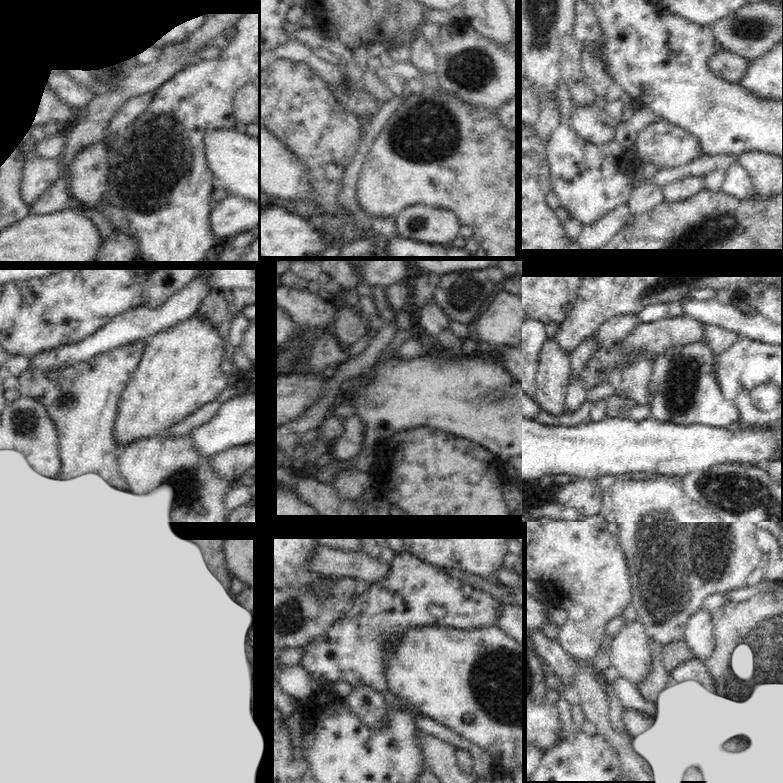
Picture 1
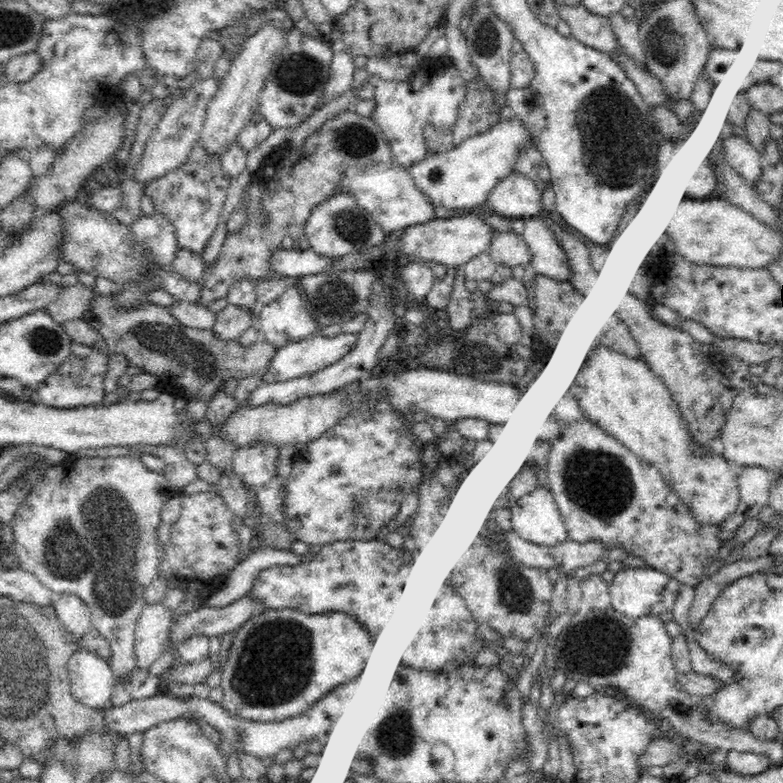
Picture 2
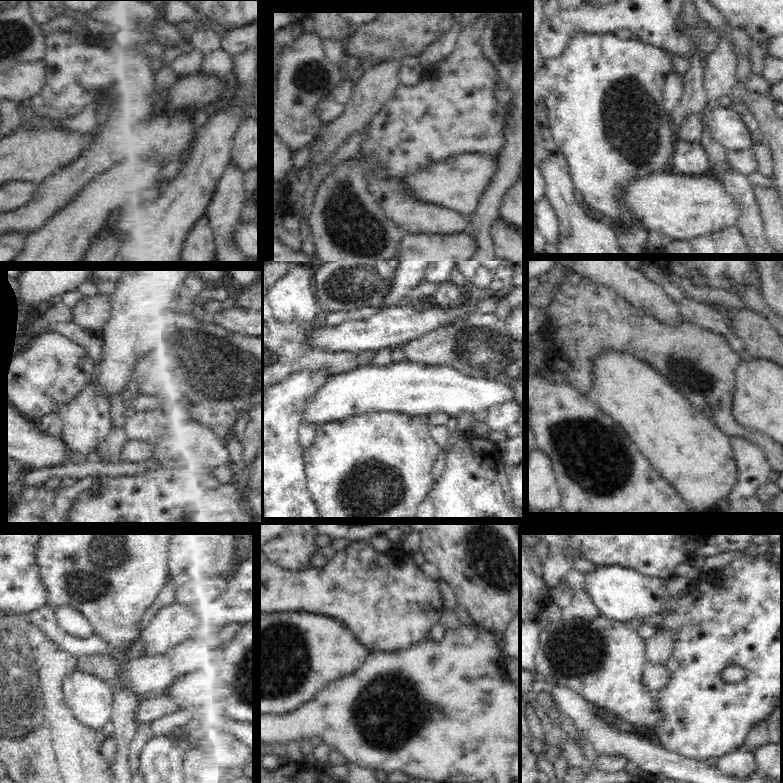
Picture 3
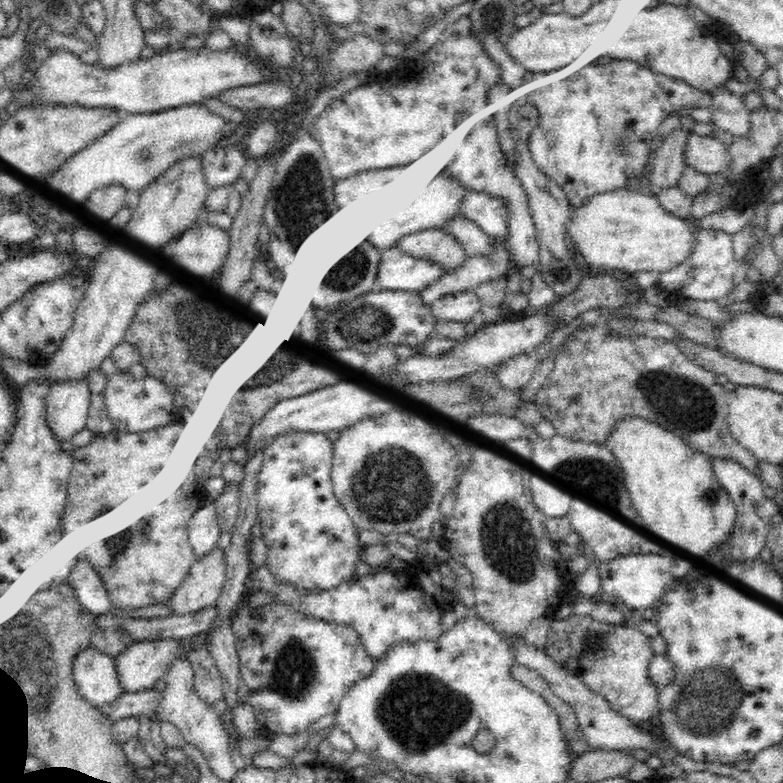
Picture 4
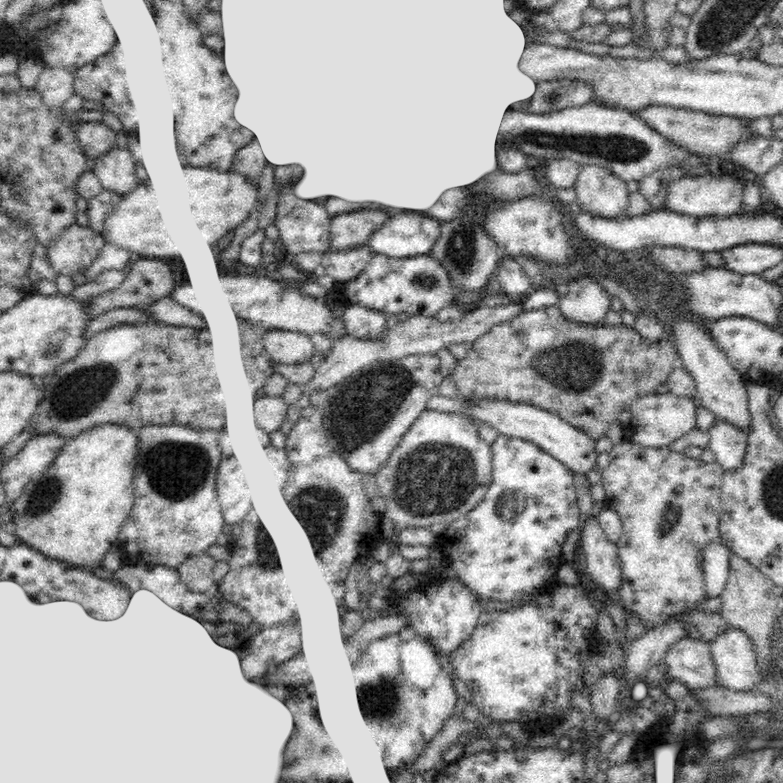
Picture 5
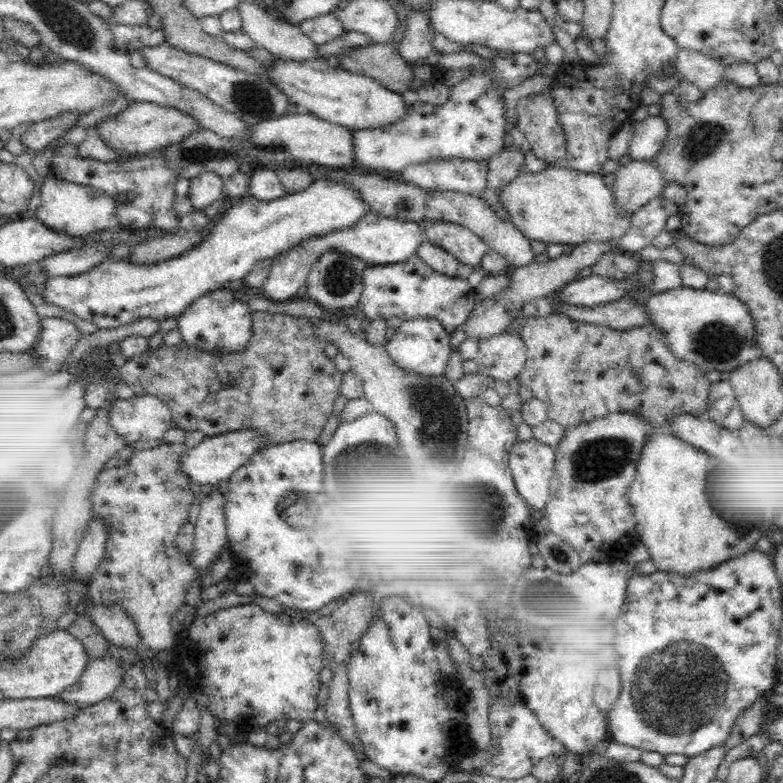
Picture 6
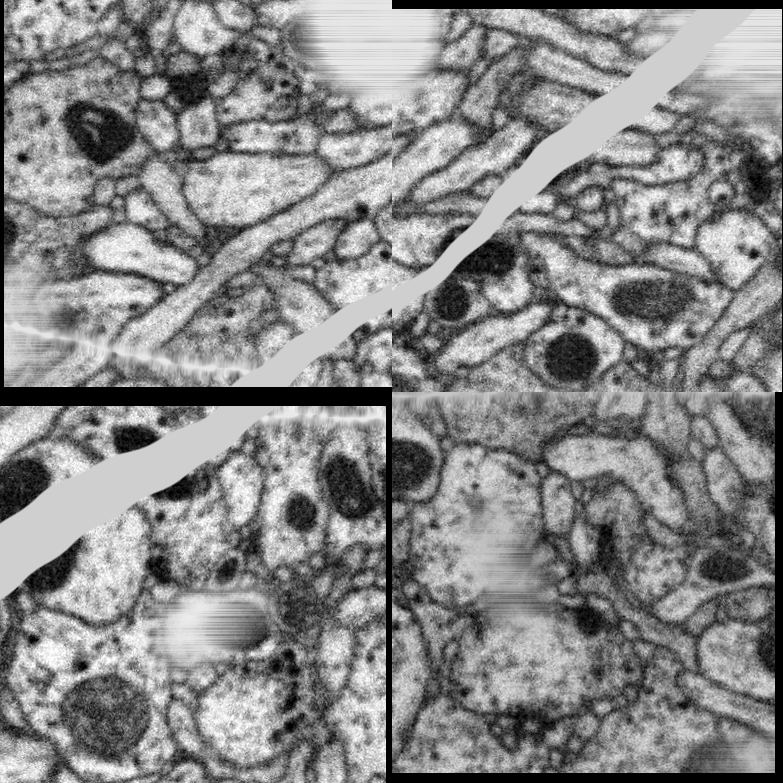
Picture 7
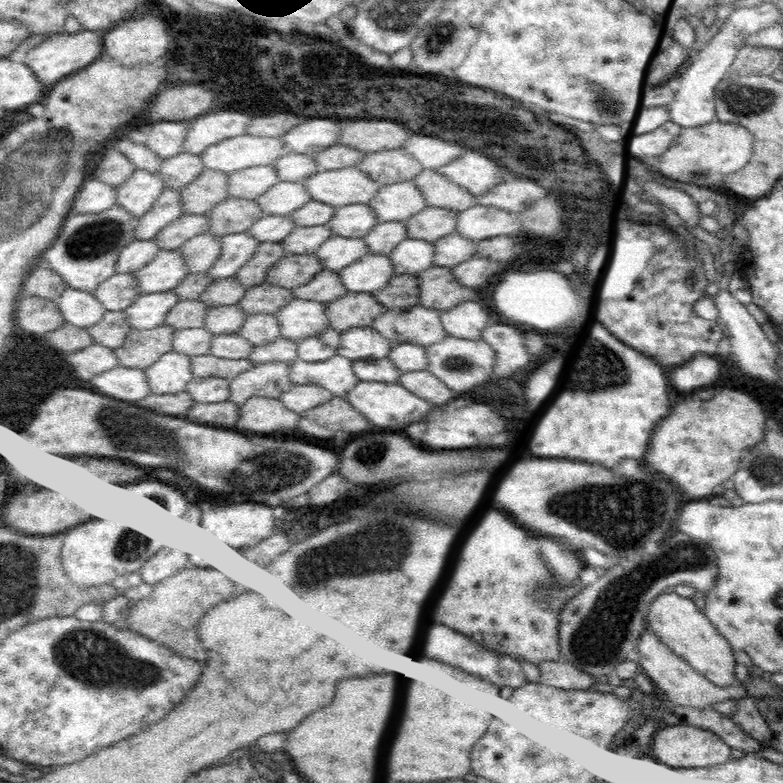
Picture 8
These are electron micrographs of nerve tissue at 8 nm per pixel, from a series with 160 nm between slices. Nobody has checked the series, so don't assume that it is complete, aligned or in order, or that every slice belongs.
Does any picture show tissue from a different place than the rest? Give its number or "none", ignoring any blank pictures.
8

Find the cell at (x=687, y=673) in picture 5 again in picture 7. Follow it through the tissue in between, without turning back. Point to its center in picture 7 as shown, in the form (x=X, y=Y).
(x=760, y=716)

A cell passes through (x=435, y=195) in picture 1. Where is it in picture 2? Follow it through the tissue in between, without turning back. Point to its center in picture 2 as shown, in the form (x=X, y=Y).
(x=351, y=153)

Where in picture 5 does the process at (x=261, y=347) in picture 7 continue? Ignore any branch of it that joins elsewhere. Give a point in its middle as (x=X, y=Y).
(x=287, y=347)

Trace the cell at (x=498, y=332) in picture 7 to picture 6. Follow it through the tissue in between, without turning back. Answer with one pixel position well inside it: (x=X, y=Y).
(x=431, y=418)

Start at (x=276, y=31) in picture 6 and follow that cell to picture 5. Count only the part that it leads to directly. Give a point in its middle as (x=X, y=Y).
(x=567, y=15)

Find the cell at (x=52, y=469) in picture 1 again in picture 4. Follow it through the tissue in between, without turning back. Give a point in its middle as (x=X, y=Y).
(x=764, y=422)

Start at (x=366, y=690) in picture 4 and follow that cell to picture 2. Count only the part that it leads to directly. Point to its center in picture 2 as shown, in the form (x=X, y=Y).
(x=476, y=711)

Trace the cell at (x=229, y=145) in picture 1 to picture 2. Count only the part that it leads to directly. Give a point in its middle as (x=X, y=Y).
(x=463, y=180)

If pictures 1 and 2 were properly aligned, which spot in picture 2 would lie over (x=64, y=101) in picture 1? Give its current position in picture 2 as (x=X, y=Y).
(x=707, y=83)

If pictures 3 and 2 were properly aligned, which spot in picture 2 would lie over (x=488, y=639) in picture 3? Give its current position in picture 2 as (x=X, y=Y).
(x=504, y=651)

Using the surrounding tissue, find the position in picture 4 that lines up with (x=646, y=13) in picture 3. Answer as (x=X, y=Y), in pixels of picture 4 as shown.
(x=641, y=43)

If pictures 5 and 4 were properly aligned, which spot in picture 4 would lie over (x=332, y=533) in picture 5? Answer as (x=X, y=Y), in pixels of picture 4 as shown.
(x=485, y=536)

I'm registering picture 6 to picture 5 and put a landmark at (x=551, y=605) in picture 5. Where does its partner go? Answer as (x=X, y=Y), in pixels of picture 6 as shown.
(x=247, y=610)

